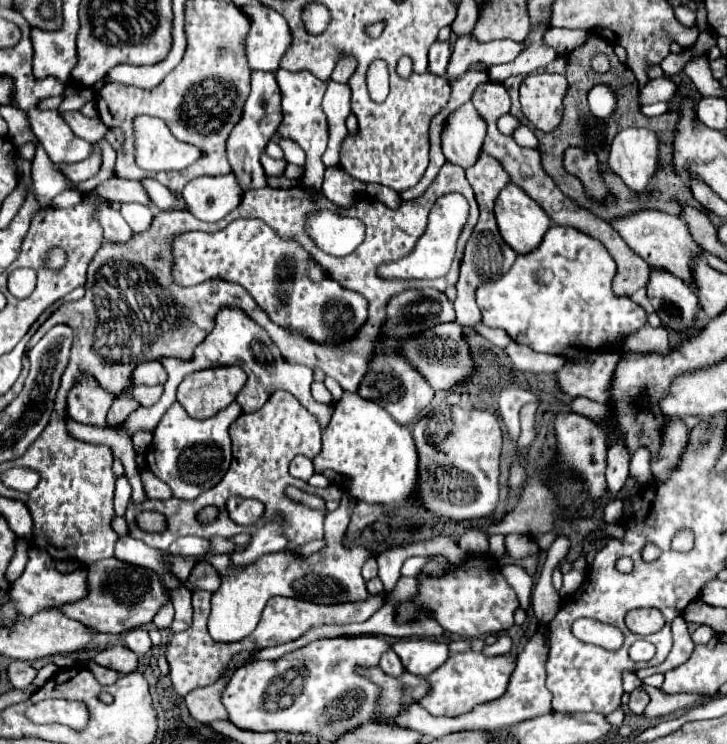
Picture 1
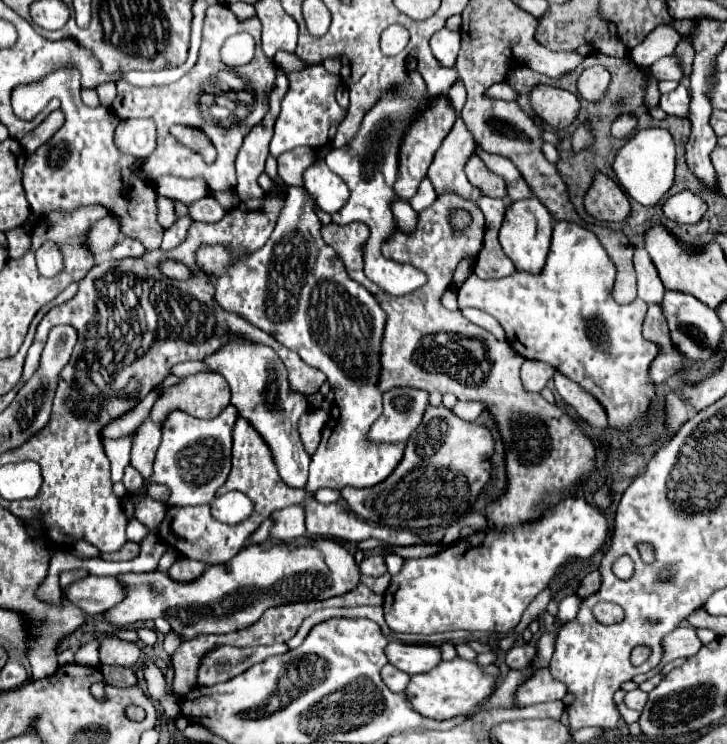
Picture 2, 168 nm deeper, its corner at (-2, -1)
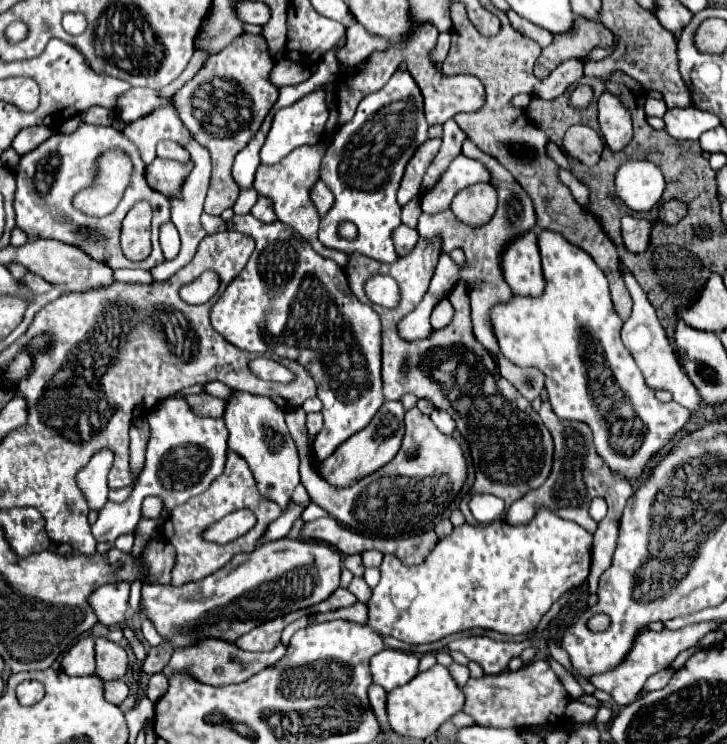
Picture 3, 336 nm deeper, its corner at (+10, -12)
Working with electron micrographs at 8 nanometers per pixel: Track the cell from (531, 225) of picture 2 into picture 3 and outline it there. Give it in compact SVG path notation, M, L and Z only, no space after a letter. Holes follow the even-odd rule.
M534 230L512 238L500 258L504 280L514 294L540 296L544 292L544 276Z

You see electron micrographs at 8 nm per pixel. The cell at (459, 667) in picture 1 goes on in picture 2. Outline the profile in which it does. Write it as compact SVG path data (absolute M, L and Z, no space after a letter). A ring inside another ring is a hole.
M454 657L452 661L442 661L438 667L434 667L424 675L412 675L406 689L406 697L412 709L416 709L416 713L442 721L458 715L466 715L476 707L476 703L488 699L494 687L496 681L490 675L482 673L482 667L478 663Z

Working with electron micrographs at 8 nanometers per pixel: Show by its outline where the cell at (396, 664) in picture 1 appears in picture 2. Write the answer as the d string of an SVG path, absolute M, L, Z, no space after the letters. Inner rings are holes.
M388 663L388 665L382 667L382 679L384 679L384 683L388 685L390 691L394 691L394 693L404 693L406 687L408 687L410 675L394 669L394 667Z

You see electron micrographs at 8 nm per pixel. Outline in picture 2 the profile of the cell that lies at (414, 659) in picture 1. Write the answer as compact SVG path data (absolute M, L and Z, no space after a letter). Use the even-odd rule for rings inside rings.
M390 641L386 645L386 657L396 669L408 675L418 675L434 669L440 663L440 649L436 645L408 645Z

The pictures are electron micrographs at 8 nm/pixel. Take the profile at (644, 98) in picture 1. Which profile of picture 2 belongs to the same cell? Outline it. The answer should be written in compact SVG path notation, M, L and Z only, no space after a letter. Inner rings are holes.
M680 83L676 91L668 93L668 95L662 95L660 99L660 107L672 115L672 117L688 117L688 109L690 109L690 93L688 93L688 87L686 83Z

